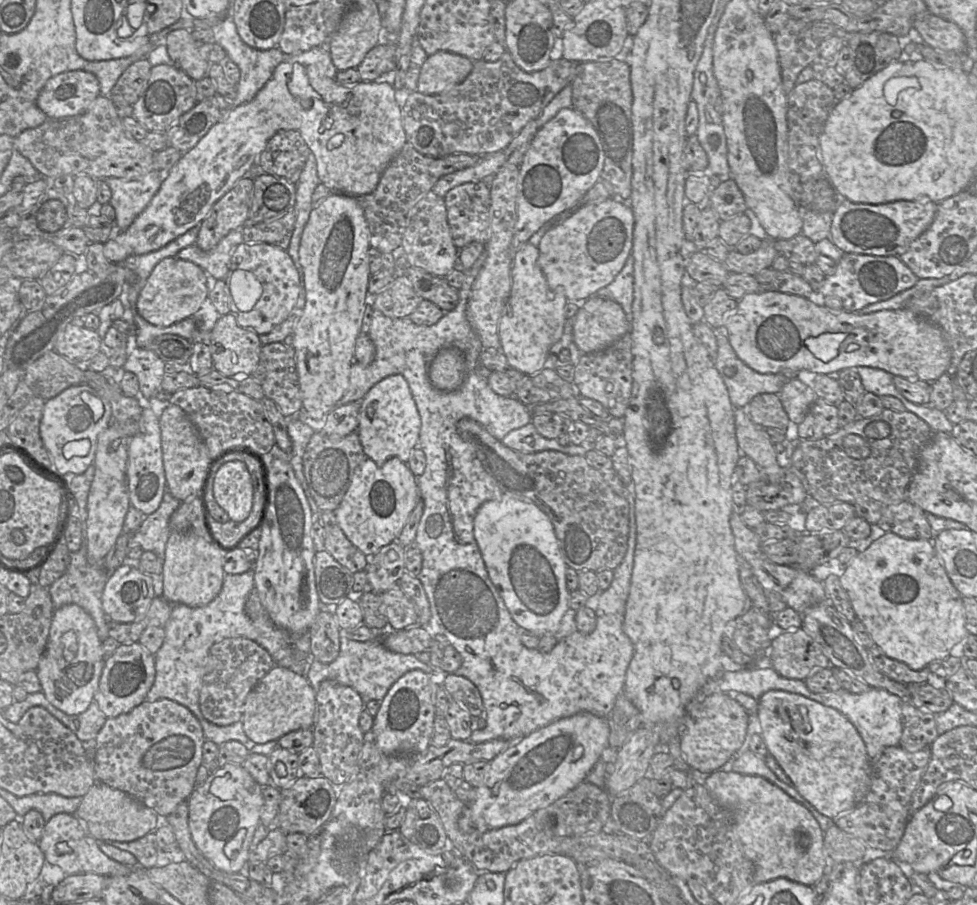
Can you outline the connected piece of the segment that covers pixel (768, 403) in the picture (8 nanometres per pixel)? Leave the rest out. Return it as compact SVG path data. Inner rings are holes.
M763 393L755 396L746 411L756 425L787 430L790 419L777 394Z

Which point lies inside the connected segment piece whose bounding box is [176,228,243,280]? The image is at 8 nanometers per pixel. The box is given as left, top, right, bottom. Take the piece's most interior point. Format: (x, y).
(216, 262)

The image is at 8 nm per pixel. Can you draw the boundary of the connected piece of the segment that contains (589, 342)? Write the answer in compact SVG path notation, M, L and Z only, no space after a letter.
M589 297L573 317L573 339L583 354L600 352L628 332L625 312L611 299Z

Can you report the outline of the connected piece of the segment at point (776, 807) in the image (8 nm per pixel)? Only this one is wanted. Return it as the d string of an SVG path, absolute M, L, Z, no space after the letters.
M717 770L703 776L701 781L712 798L730 814L733 833L754 865L753 884L783 877L813 887L820 880L830 864L824 849L824 831L803 805L773 783L756 775Z

